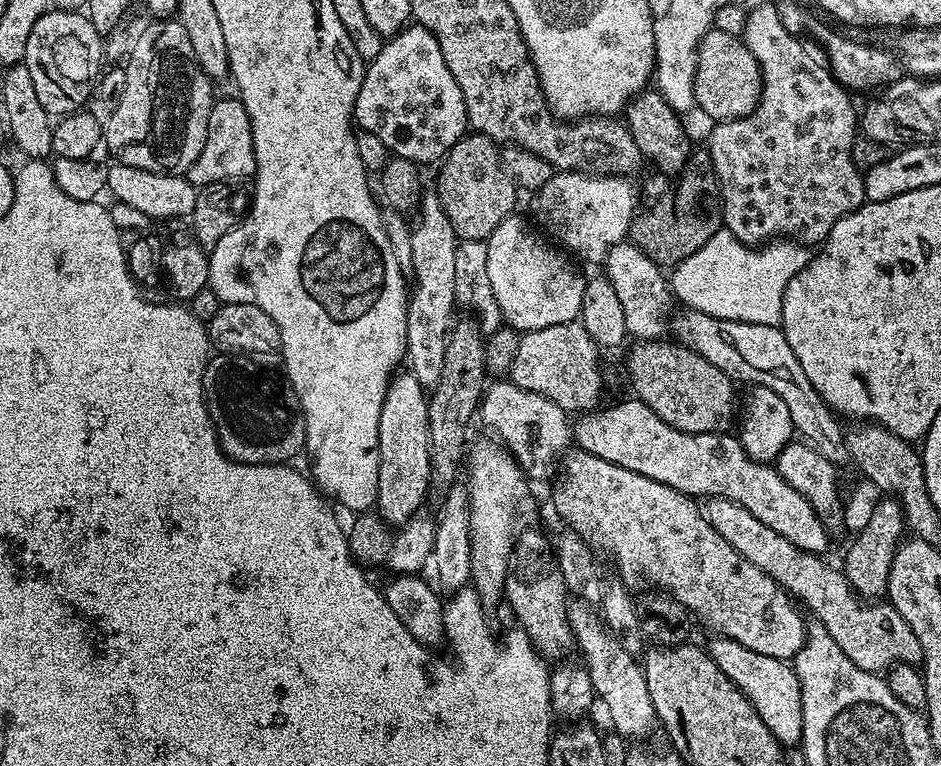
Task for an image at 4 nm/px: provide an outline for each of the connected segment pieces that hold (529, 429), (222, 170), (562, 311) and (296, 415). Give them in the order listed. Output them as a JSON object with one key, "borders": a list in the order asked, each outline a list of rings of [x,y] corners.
{"borders":[[[[503,379],[497,384],[487,385],[478,409],[478,420],[507,448],[529,481],[544,480],[551,474],[552,467],[554,472],[558,461],[569,451],[572,440],[569,413],[550,402],[550,398],[542,398],[542,394],[522,390],[522,386],[512,383],[511,379]]],[[[238,98],[217,99],[212,105],[210,122],[206,126],[206,146],[202,146],[202,154],[198,154],[194,166],[187,170],[189,183],[199,190],[223,180],[240,182],[245,179],[243,176],[255,177],[256,165],[252,119],[250,114],[246,114],[246,106]]],[[[518,216],[505,218],[486,242],[487,273],[503,323],[509,324],[516,334],[523,334],[576,320],[582,310],[585,277],[580,277],[579,270],[563,251],[553,247],[543,235],[535,236],[526,225],[520,224]]],[[[216,354],[204,368],[204,401],[216,427],[220,448],[229,460],[243,464],[288,464],[306,448],[304,439],[304,415],[300,409],[298,394],[292,389],[287,376],[271,368],[264,368],[244,356]]]]}

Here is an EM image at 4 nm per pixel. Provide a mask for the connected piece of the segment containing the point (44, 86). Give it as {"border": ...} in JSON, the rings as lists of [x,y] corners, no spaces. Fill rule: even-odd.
{"border":[[[49,10],[45,12],[42,18],[38,18],[38,22],[34,22],[34,30],[30,30],[30,42],[26,42],[26,54],[22,63],[29,68],[31,81],[34,82],[34,91],[38,94],[38,101],[41,102],[42,106],[48,112],[52,118],[59,118],[61,116],[68,116],[72,112],[81,111],[85,107],[84,104],[88,100],[88,95],[93,95],[94,85],[97,83],[98,77],[101,75],[102,67],[100,68],[100,60],[105,59],[105,45],[102,43],[102,34],[97,30],[92,21],[88,19],[87,15],[83,11],[78,12],[58,12],[55,10]]]}

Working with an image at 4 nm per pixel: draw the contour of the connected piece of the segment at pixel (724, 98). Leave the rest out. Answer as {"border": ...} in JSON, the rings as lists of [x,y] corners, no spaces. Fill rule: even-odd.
{"border":[[[713,27],[700,39],[696,52],[694,96],[695,107],[710,118],[709,121],[737,120],[756,109],[762,90],[760,63],[750,54],[743,39]]]}

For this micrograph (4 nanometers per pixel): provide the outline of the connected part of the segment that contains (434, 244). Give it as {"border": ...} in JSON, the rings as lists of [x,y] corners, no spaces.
{"border":[[[435,194],[421,195],[416,224],[411,225],[410,255],[414,258],[408,297],[408,325],[406,326],[407,367],[425,390],[438,386],[442,378],[442,362],[446,358],[448,333],[454,324],[452,310],[457,309],[454,260],[458,245],[456,232],[442,210],[442,202]]]}

